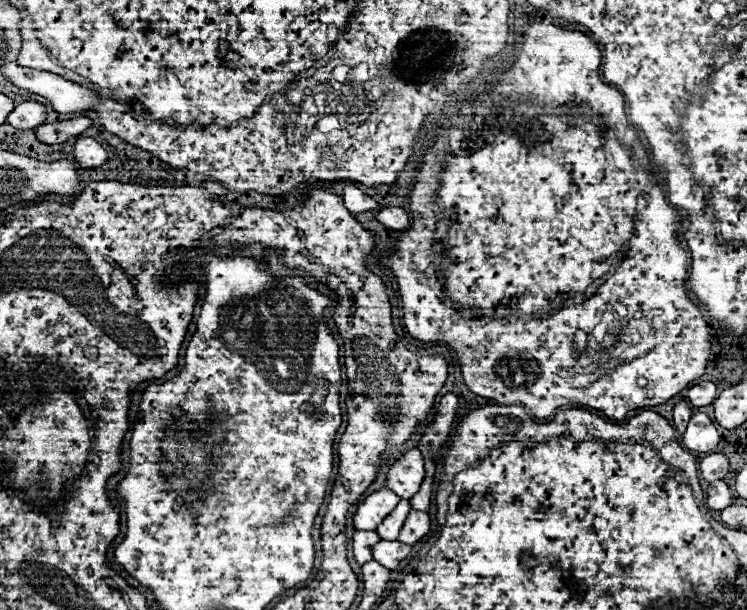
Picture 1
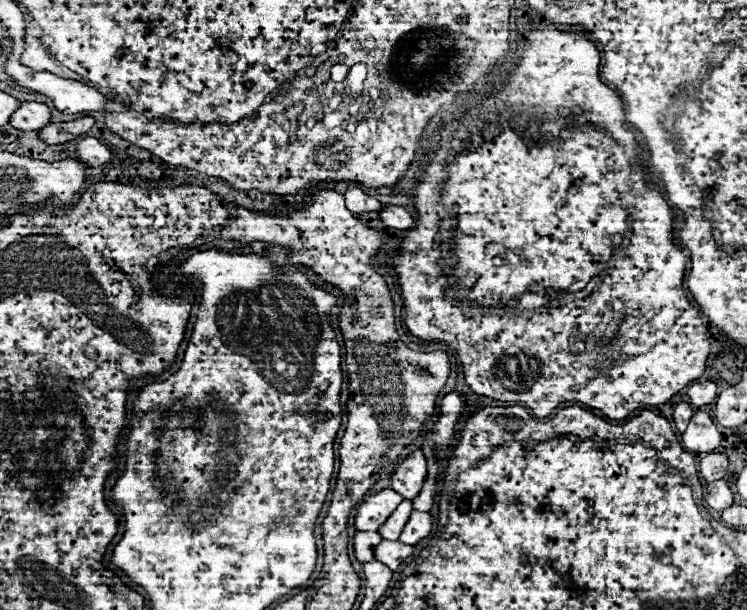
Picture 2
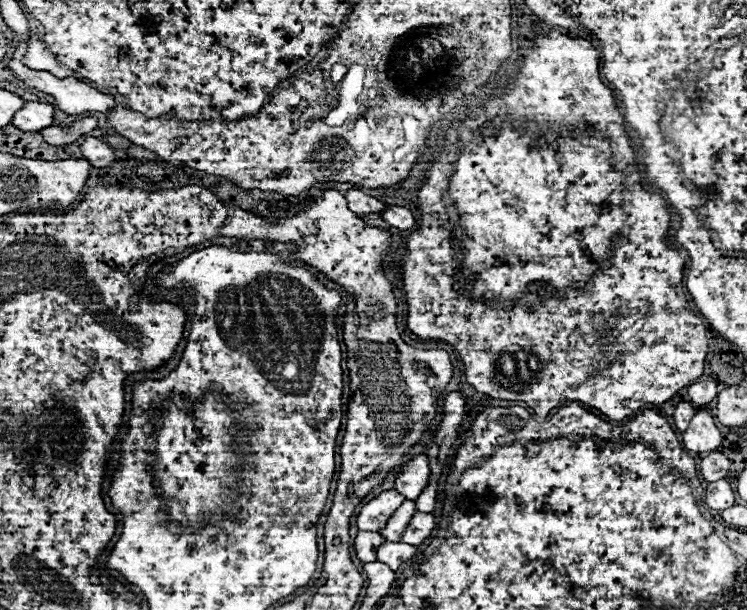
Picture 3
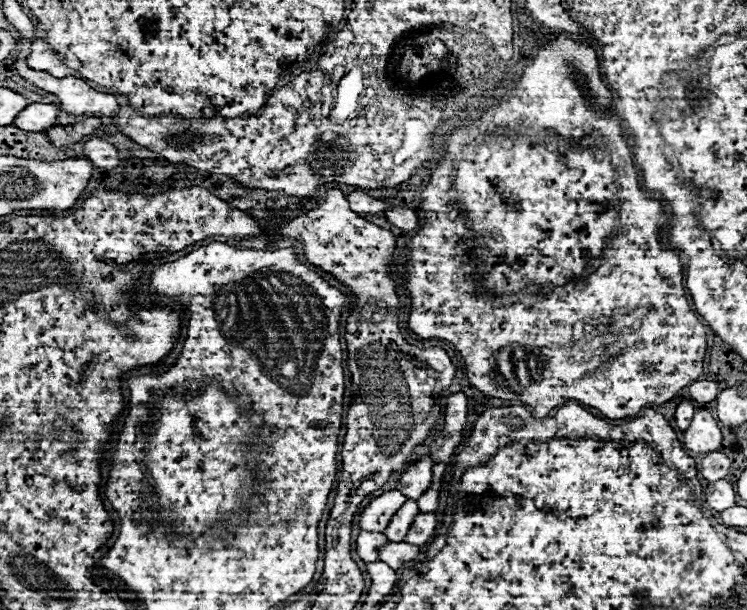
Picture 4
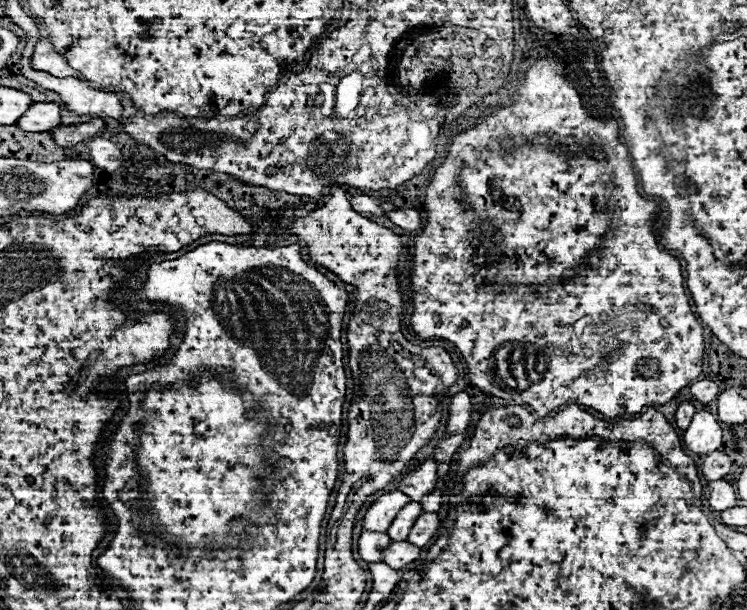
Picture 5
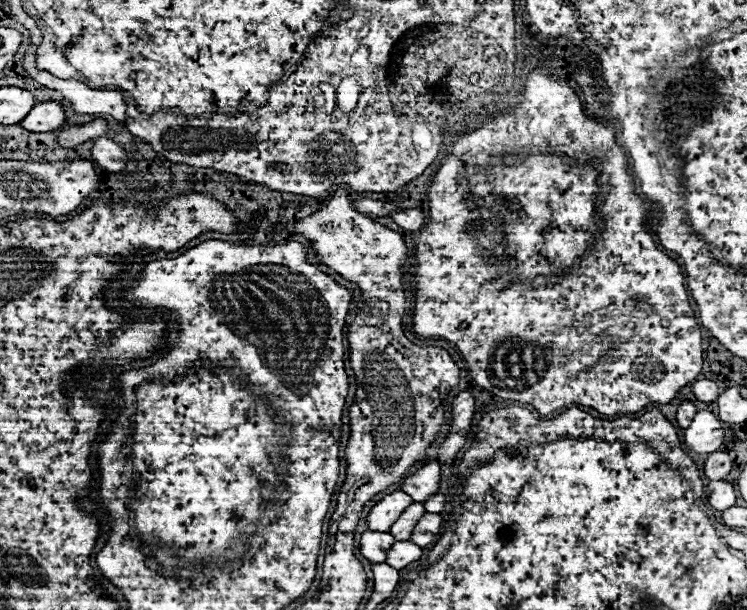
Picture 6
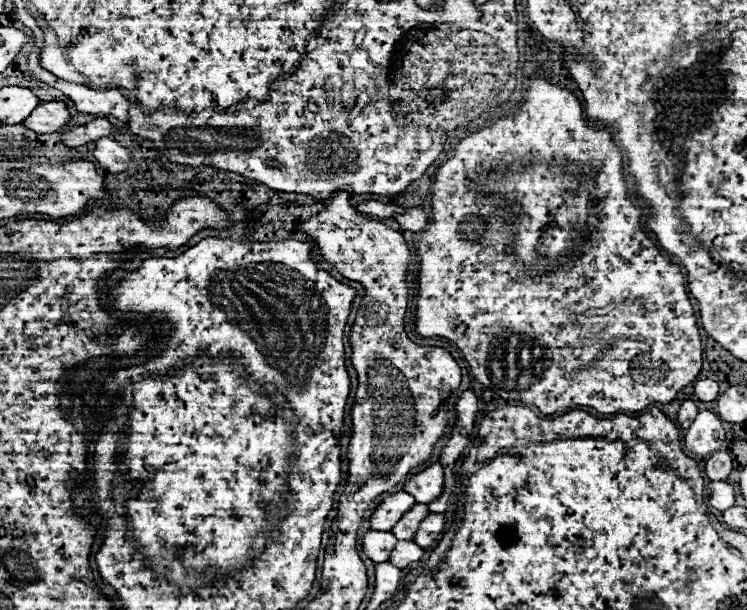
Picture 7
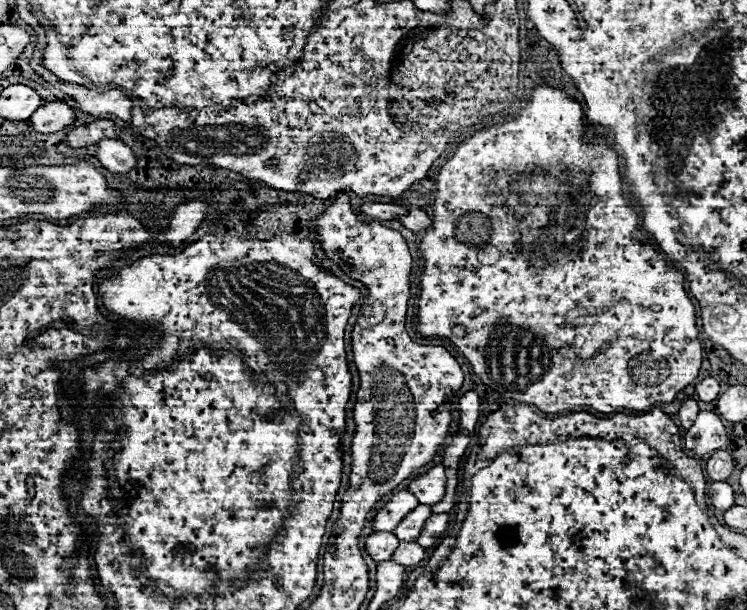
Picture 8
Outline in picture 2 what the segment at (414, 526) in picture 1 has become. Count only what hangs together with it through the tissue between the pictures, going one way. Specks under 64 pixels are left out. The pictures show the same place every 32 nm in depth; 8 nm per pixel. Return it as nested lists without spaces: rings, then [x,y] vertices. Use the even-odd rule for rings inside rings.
[[[412,512],[408,524],[404,526],[402,534],[400,534],[400,542],[404,544],[418,544],[420,540],[424,540],[432,530],[432,516],[428,512]]]

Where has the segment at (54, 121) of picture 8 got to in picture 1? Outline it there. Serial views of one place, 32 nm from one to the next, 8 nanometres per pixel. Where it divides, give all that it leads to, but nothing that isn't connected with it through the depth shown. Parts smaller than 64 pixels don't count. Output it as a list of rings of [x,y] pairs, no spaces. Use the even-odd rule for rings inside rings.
[[[22,102],[8,114],[6,122],[18,130],[34,130],[46,124],[46,106],[40,102]]]

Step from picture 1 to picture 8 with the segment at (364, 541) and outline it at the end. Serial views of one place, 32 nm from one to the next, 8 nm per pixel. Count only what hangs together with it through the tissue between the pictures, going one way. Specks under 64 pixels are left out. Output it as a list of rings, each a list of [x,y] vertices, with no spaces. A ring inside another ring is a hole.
[[[372,532],[366,538],[366,552],[376,560],[376,562],[384,562],[390,560],[390,556],[394,554],[394,550],[398,548],[398,538],[390,532]]]

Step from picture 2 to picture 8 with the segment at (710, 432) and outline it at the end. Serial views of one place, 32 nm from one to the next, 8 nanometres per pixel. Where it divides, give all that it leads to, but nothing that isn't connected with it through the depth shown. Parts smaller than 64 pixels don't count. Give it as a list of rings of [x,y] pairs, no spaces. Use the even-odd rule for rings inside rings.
[[[708,410],[698,414],[692,428],[684,436],[686,448],[698,456],[712,454],[712,452],[720,450],[726,442],[728,442],[728,438],[726,438],[726,428],[722,424],[722,418]]]

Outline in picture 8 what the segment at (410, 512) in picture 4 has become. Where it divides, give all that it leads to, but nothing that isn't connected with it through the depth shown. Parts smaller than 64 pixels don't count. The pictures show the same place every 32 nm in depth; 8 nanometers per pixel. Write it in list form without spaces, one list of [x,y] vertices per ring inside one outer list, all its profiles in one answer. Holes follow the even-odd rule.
[[[420,504],[418,508],[414,508],[414,512],[410,516],[406,516],[400,524],[398,524],[398,530],[394,532],[400,540],[418,540],[426,520],[430,518],[430,508],[426,508],[424,504]]]

